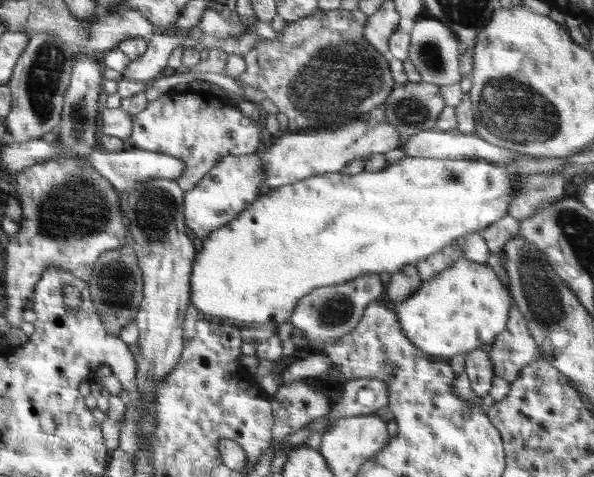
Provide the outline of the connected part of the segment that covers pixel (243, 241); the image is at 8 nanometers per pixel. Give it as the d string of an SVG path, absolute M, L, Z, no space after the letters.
M404 157L397 163L388 164L381 171L360 172L358 174L345 175L338 172L316 175L315 177L305 178L303 181L293 182L291 185L284 185L271 189L267 194L259 195L258 200L248 205L234 221L228 225L222 226L215 233L211 233L208 239L203 241L203 247L200 254L197 254L195 269L191 272L191 302L205 317L213 321L224 322L232 320L236 326L241 329L248 327L249 324L269 322L276 326L290 321L292 313L295 312L296 305L308 293L326 285L338 285L344 281L351 281L364 272L400 272L402 266L406 264L416 264L417 261L426 258L432 254L440 252L452 241L464 237L472 232L480 232L504 218L508 212L513 192L517 190L515 180L519 173L509 168L501 167L482 159L438 159L438 158L420 158Z

